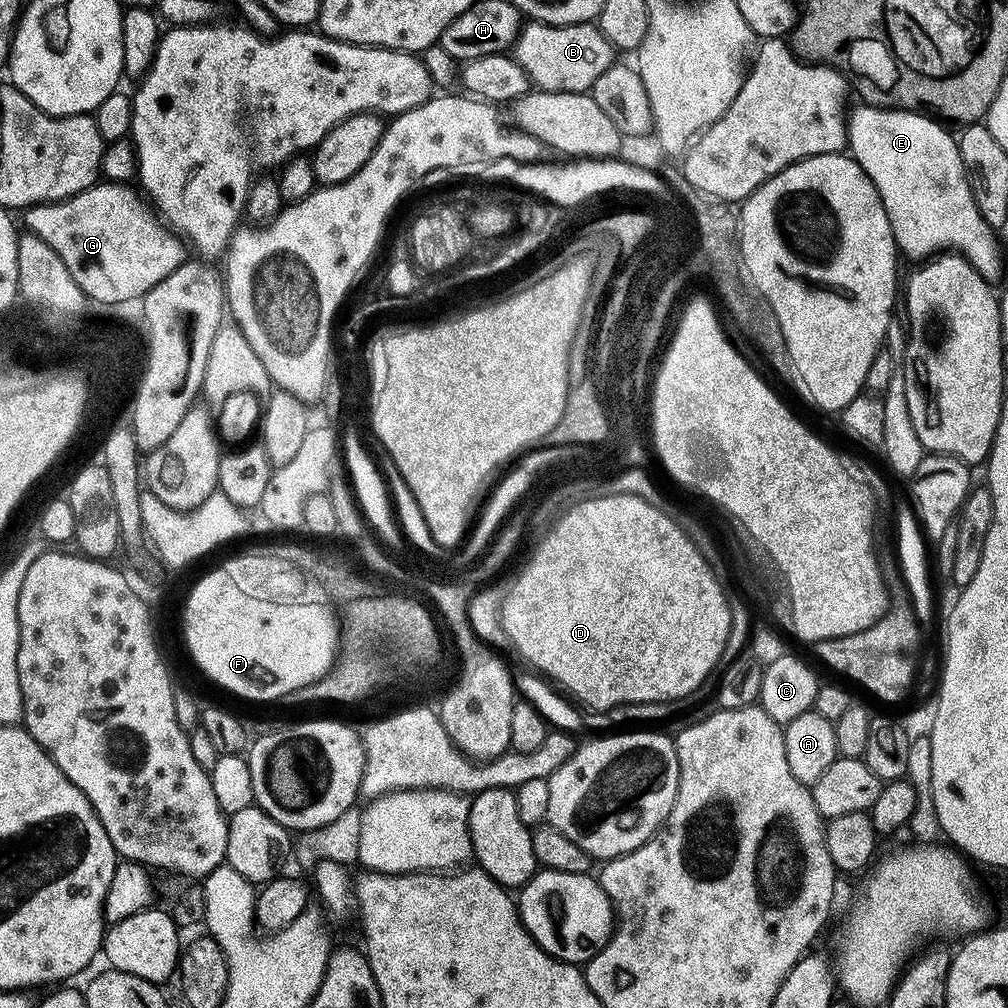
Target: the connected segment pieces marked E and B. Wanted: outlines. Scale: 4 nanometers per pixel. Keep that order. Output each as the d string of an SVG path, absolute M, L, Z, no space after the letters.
M860 106L860 109L856 113L853 111L848 118L847 147L850 149L852 159L859 162L864 173L870 178L870 182L874 182L874 186L882 198L886 218L890 218L890 230L896 239L896 247L903 255L905 252L910 259L916 260L912 262L924 262L937 254L959 254L970 261L974 270L978 270L978 274L982 274L989 282L996 282L996 279L1000 276L1000 244L996 241L997 233L982 218L978 206L974 202L972 184L968 181L968 173L964 170L957 137L951 136L943 127L947 128L939 119L923 112L906 112L898 108L882 108L879 106Z
M528 22L521 27L514 45L514 59L528 75L529 81L542 92L587 93L614 63L611 42L595 23L552 25Z

